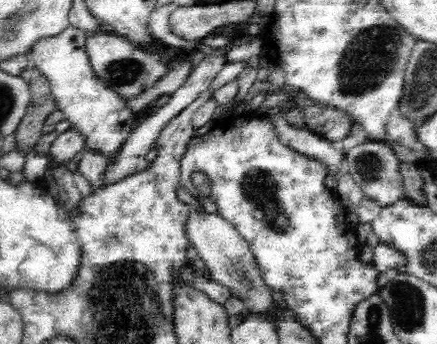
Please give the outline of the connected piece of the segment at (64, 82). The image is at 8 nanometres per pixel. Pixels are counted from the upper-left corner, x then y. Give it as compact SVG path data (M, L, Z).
M69 24L56 36L38 38L29 46L26 54L36 74L41 74L50 81L57 108L64 113L64 119L70 122L70 128L84 139L83 150L99 154L107 164L114 164L120 156L120 150L139 125L140 117L95 74L86 50L89 36L75 25Z

